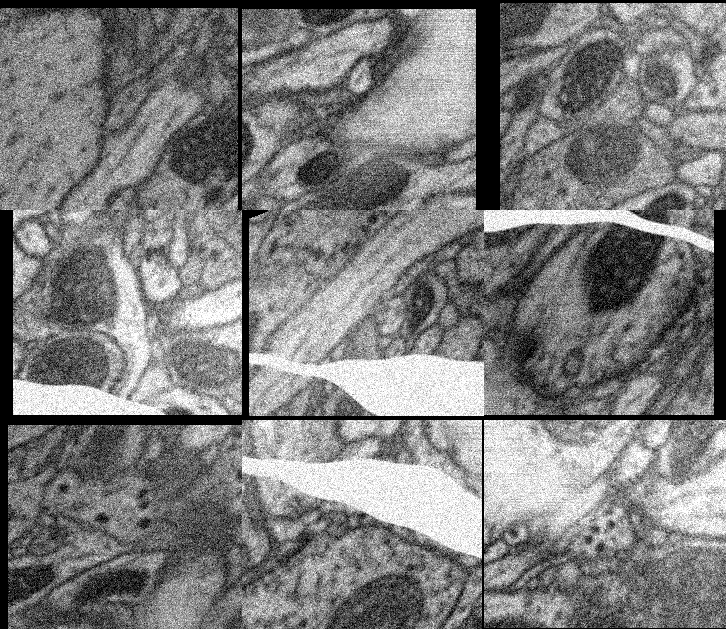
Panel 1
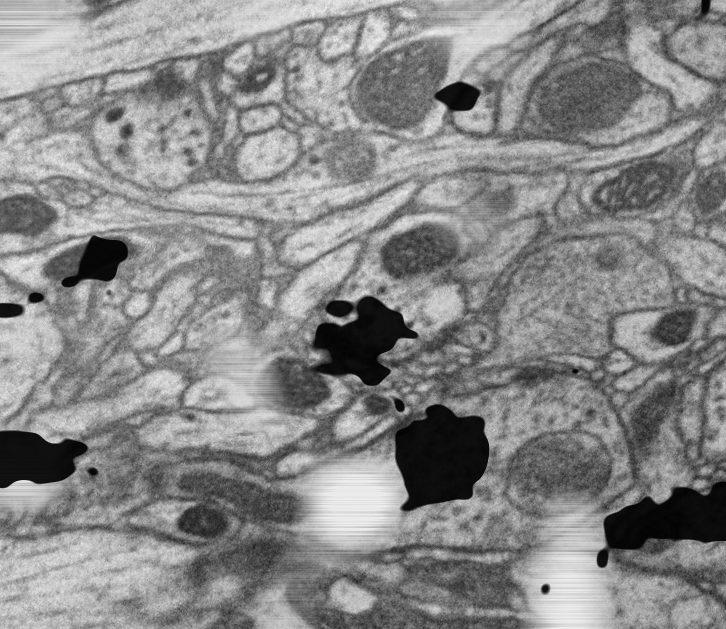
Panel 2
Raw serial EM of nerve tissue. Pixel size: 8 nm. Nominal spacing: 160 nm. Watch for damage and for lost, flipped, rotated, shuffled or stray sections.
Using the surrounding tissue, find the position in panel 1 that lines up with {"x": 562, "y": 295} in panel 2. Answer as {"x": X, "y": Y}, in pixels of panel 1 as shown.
{"x": 560, "y": 202}

